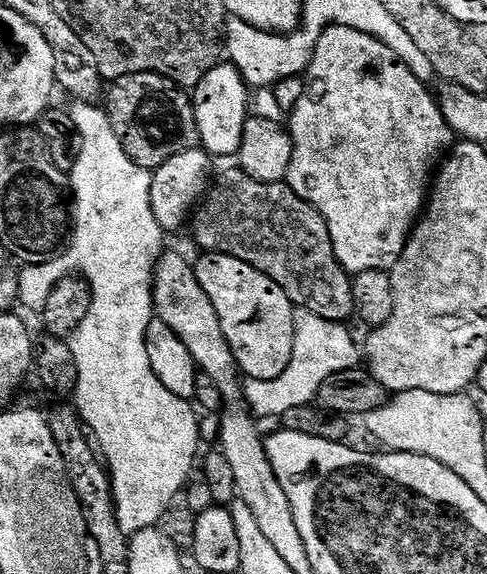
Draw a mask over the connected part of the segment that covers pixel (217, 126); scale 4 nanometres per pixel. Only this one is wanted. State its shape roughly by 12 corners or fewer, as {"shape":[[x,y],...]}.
{"shape":[[230,62],[193,90],[199,142],[234,157],[252,95]]}

